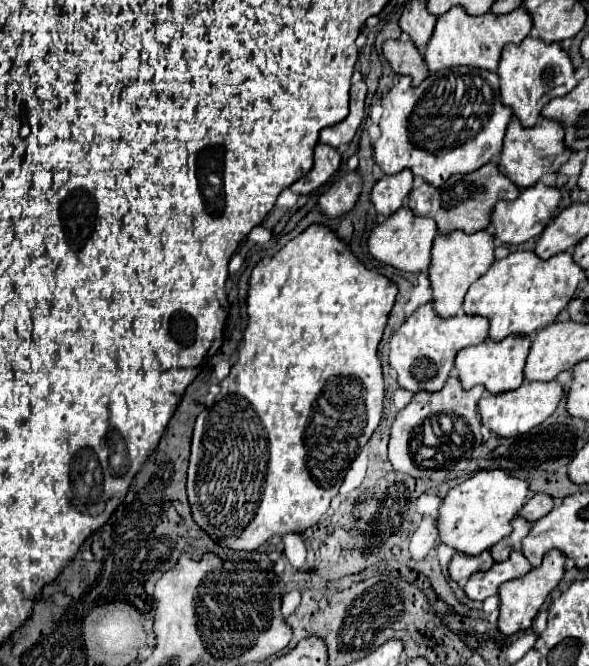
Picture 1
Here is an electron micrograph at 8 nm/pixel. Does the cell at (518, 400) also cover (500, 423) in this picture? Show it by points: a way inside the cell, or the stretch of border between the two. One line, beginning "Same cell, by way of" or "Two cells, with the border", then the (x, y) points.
Same cell, by way of (511, 411)

